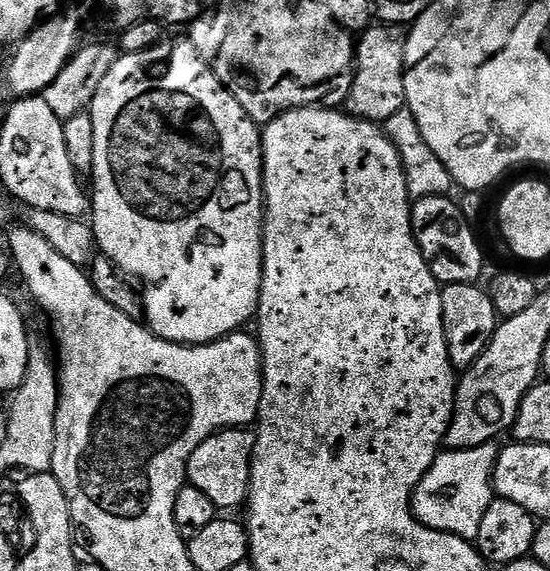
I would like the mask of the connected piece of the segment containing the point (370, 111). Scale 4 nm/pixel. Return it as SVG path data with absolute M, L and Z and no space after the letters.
M378 23L359 36L355 46L356 72L353 86L344 102L345 112L350 116L385 123L405 108L406 34L401 26Z

